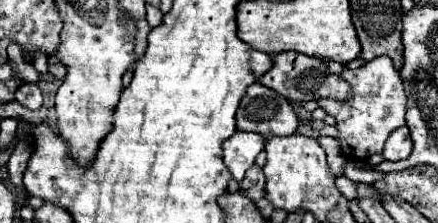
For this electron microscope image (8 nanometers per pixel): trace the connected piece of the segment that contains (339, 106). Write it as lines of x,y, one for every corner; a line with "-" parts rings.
375,57
373,61
361,65
355,71
343,71
341,77
351,85
351,97
347,101
317,99
319,107
335,117
335,127
339,129
337,141
341,153
353,161
365,161
367,157
381,153
387,137
405,125
405,89
399,79
399,71
393,67
391,59

